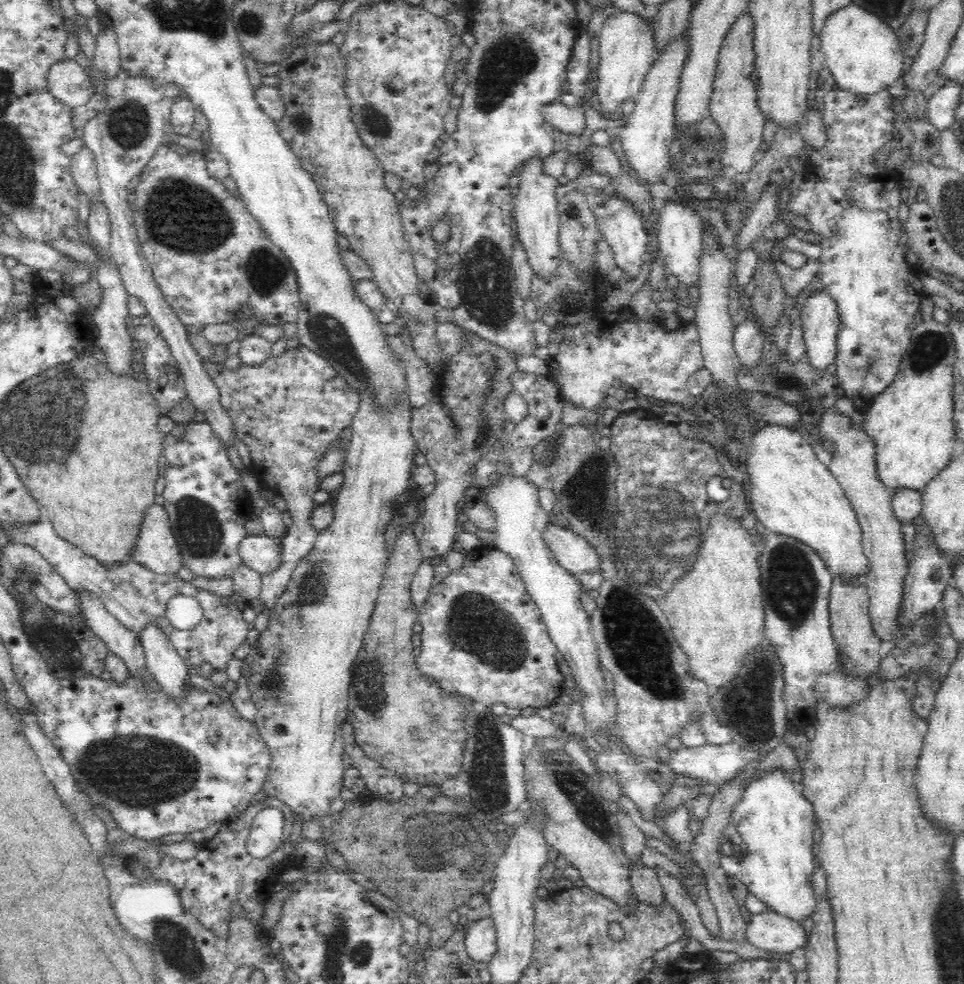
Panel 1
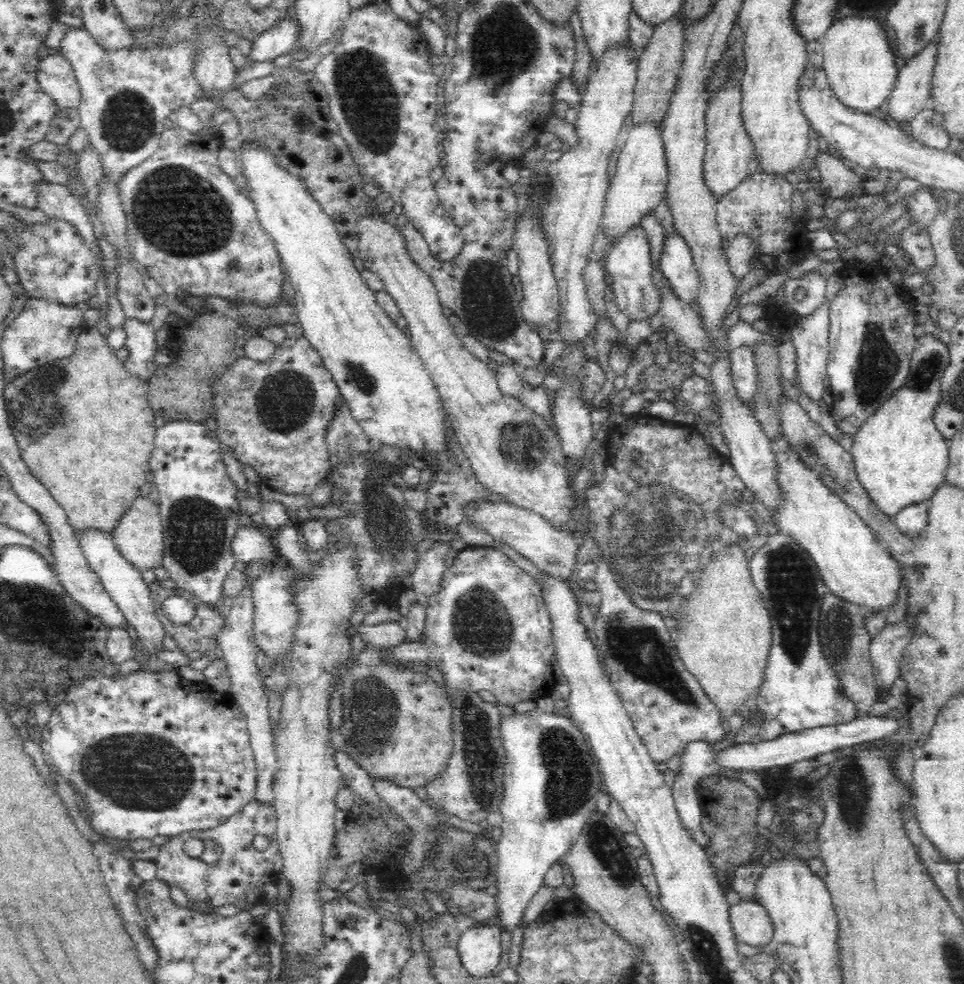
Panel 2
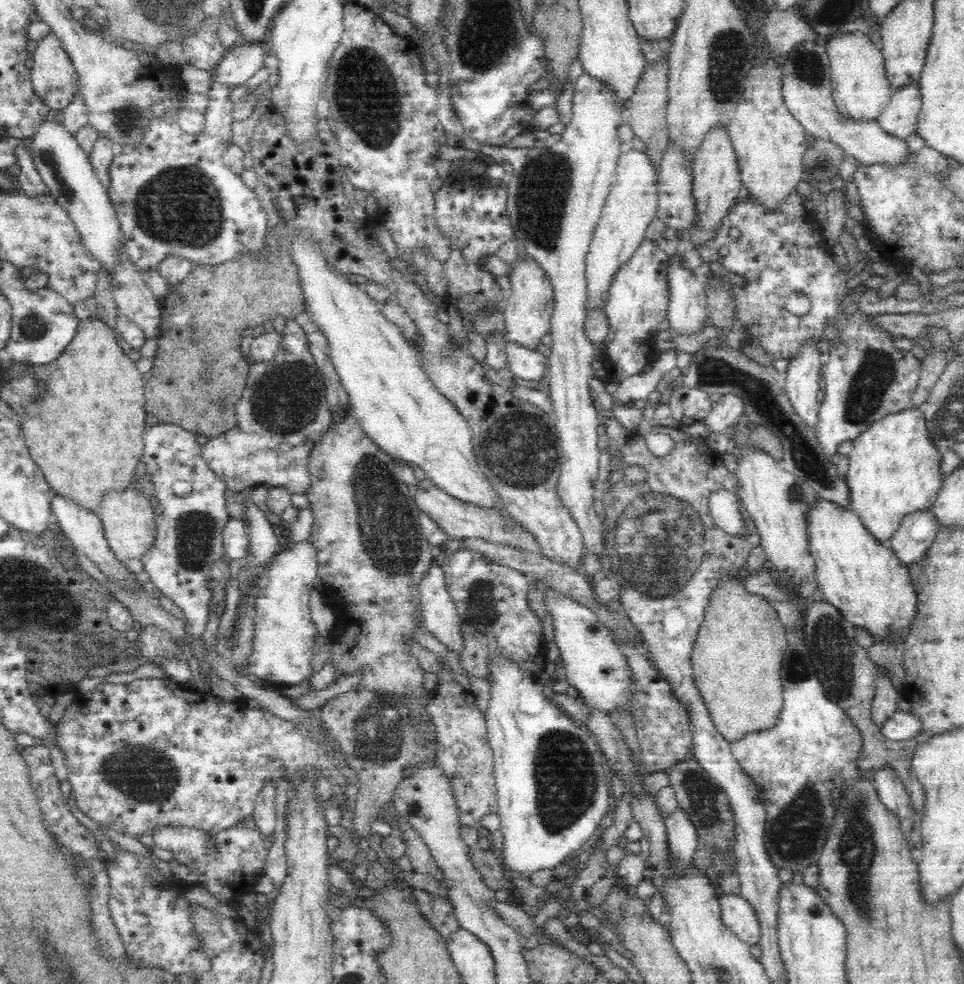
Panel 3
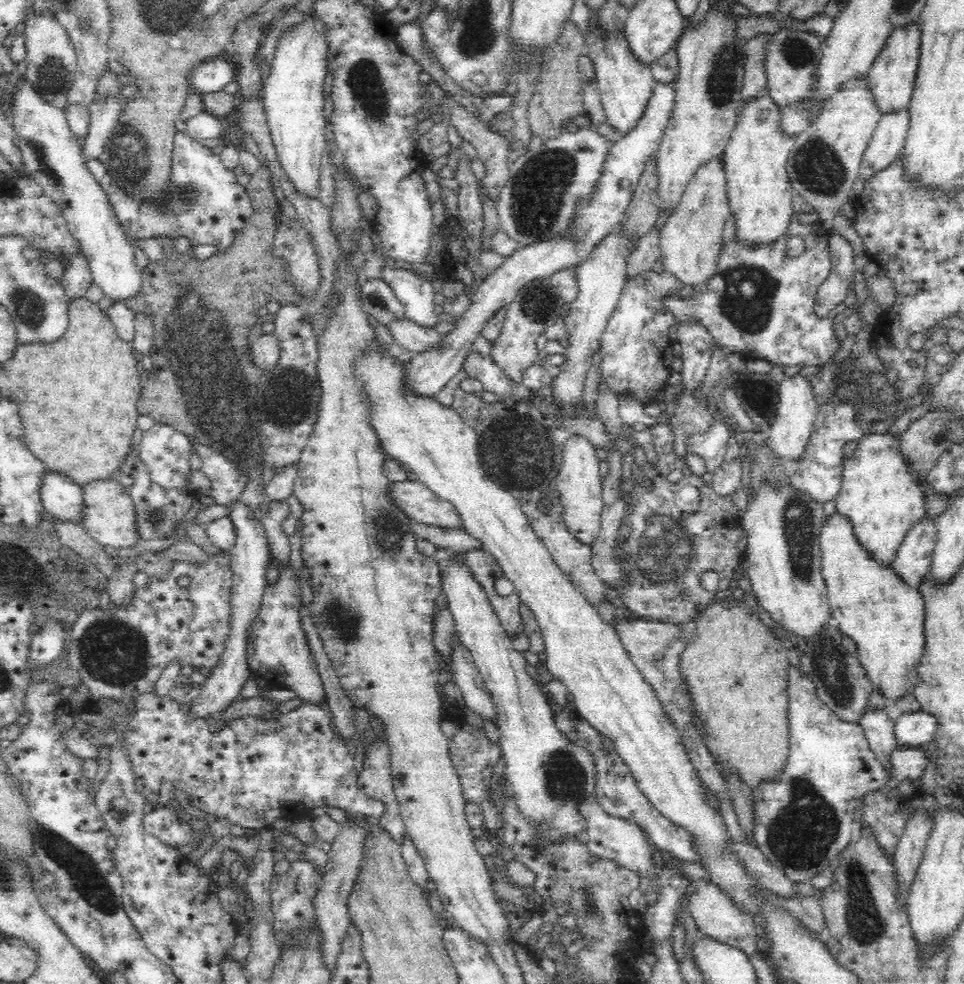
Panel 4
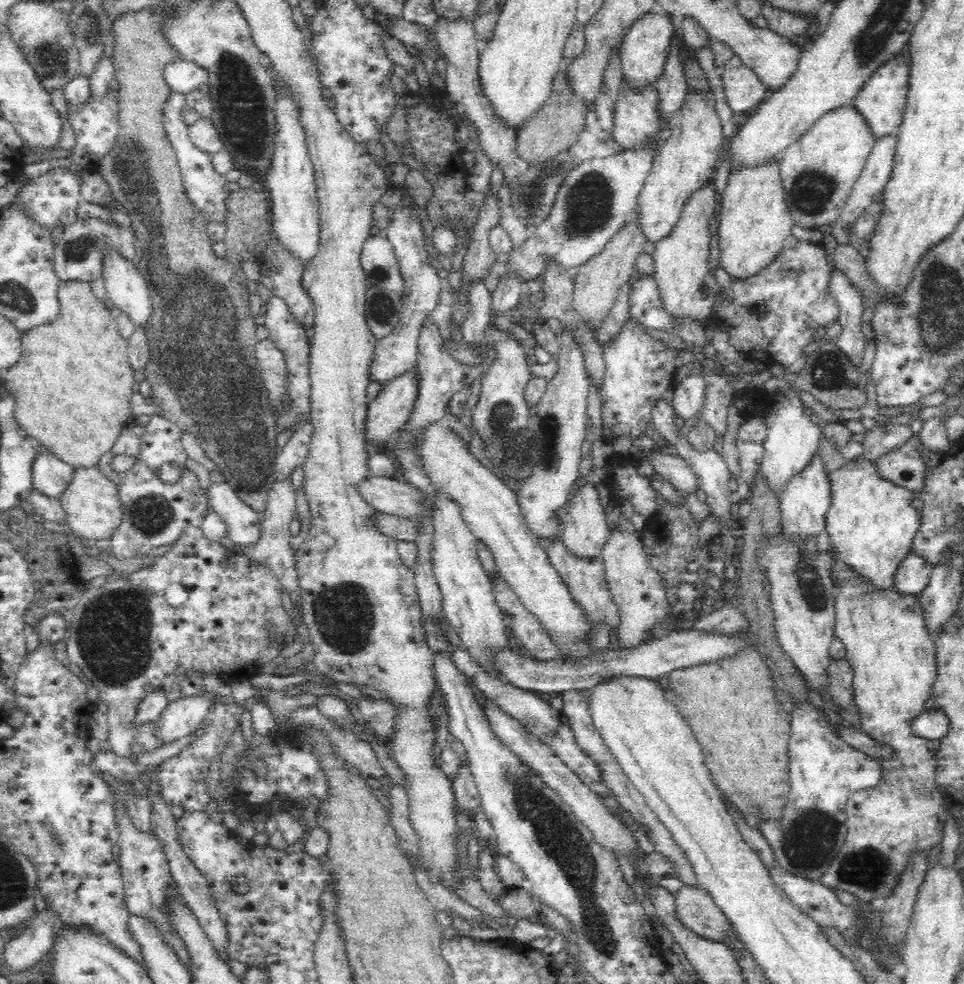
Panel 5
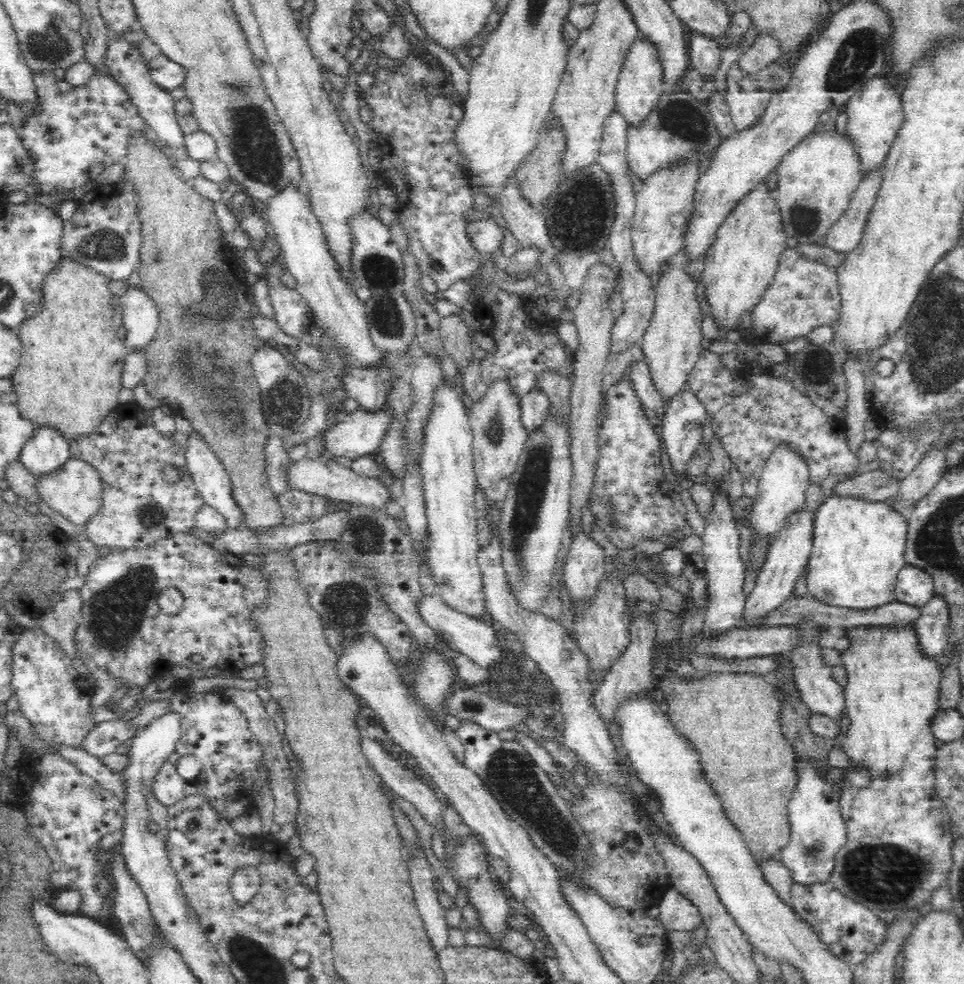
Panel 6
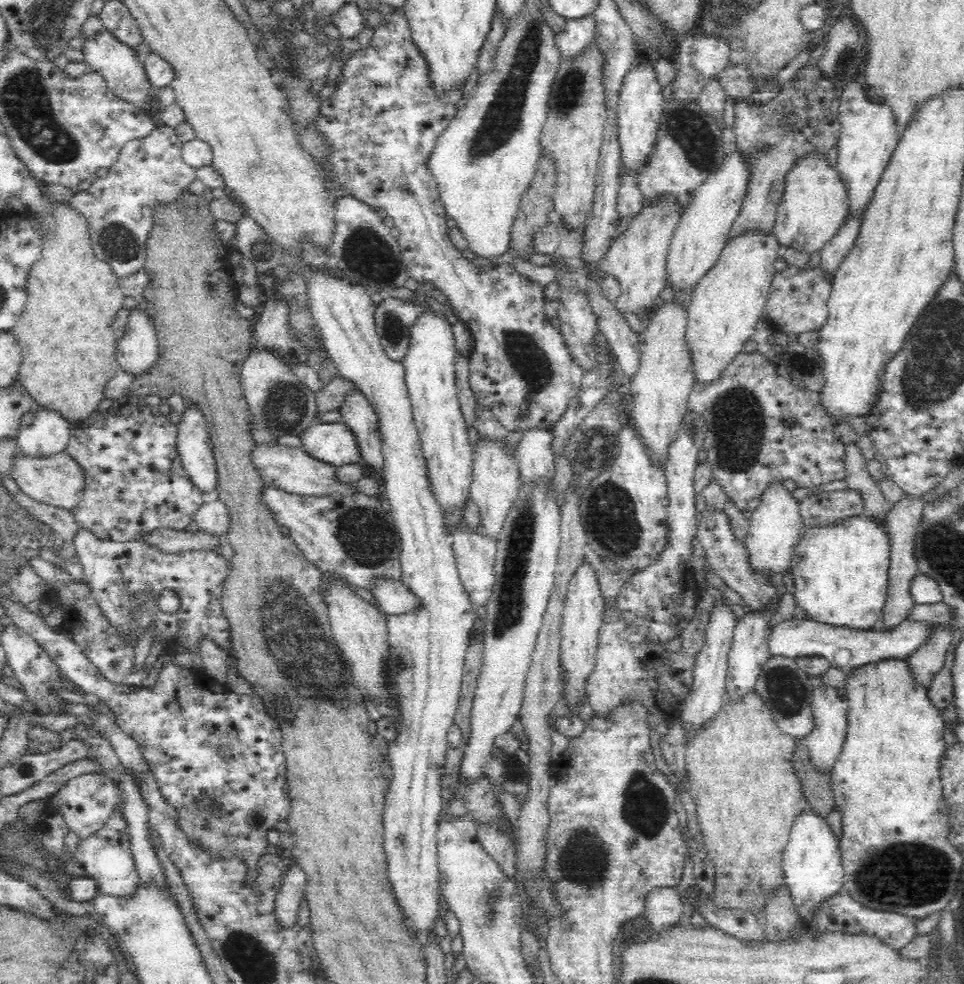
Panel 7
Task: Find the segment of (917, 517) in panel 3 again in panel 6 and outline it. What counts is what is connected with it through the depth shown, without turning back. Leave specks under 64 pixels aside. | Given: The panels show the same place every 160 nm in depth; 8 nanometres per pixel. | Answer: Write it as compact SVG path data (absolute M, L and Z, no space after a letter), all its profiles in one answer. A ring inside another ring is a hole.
M912 565L897 572L893 592L894 599L915 606L924 606L936 598L932 576Z

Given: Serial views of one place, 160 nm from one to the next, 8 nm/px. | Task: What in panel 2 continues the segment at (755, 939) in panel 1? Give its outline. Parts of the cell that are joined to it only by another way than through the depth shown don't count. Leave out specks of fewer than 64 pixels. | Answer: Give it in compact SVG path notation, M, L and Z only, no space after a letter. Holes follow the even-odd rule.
M740 899L728 904L728 918L739 943L764 947L772 937L772 921L762 905Z

